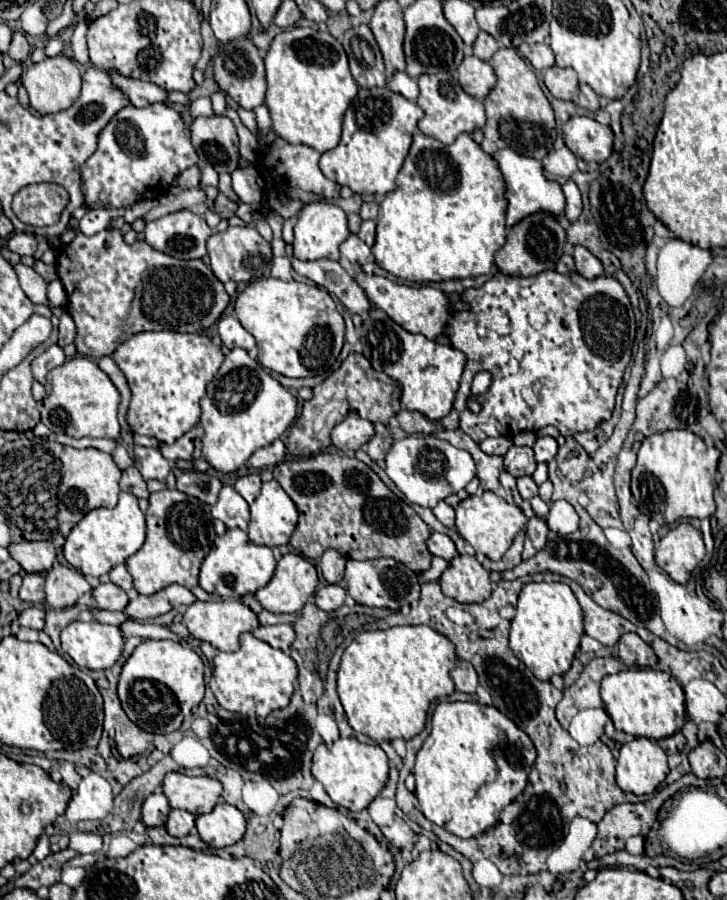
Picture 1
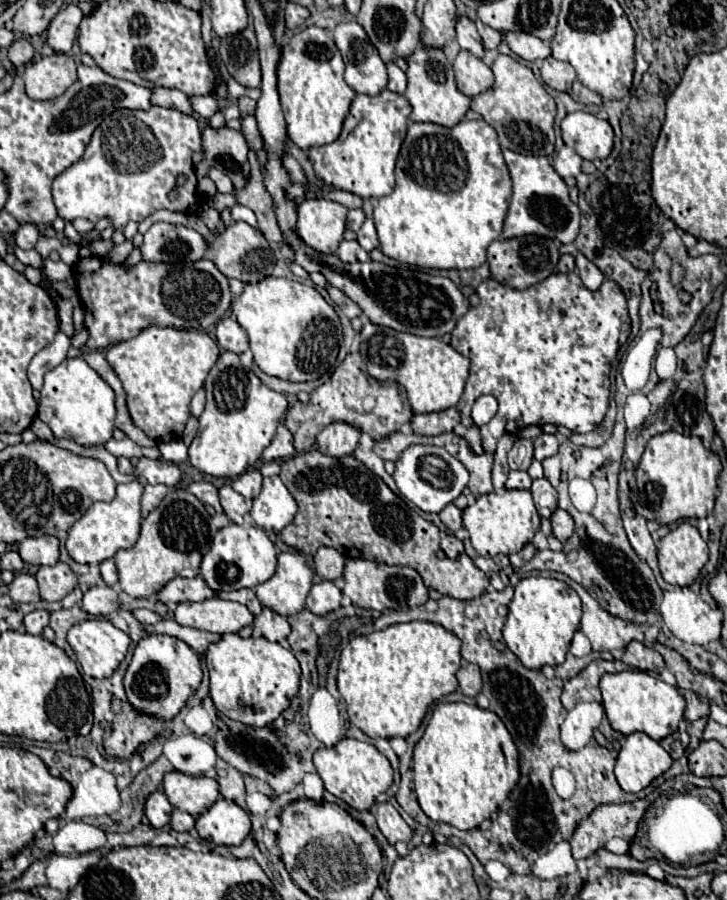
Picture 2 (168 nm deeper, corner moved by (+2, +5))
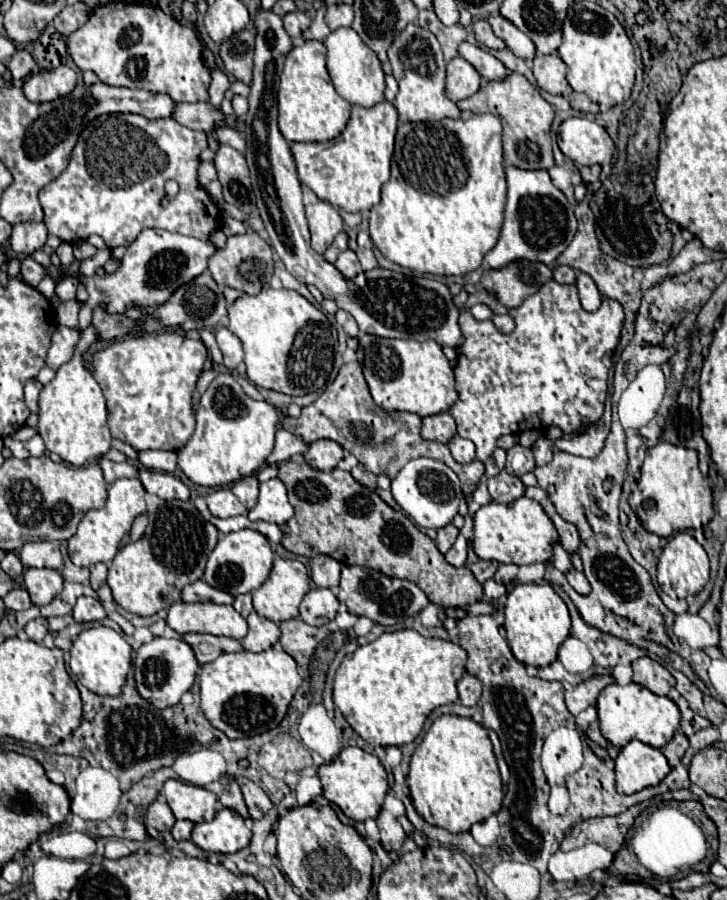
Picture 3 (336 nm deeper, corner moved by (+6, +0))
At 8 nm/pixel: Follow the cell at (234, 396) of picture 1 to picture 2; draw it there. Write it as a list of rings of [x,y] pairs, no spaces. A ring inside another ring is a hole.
[[[229,350],[223,352],[219,356],[219,360],[215,362],[215,366],[211,368],[211,372],[205,380],[205,392],[207,392],[207,404],[199,418],[199,432],[189,446],[189,462],[197,470],[211,474],[211,476],[221,476],[221,478],[239,476],[241,472],[245,472],[249,466],[253,466],[259,460],[261,452],[273,440],[275,428],[277,428],[279,420],[283,418],[283,414],[287,412],[287,398],[285,398],[285,394],[267,388],[255,376],[253,370],[245,370],[239,360],[239,354],[233,354]]]

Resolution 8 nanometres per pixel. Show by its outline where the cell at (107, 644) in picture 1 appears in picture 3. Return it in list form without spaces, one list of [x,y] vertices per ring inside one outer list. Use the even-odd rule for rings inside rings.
[[[91,627],[79,633],[73,641],[69,667],[73,675],[81,681],[81,685],[93,691],[95,695],[119,695],[121,687],[127,681],[127,673],[131,671],[131,657],[133,649],[123,635],[115,633],[109,627]]]

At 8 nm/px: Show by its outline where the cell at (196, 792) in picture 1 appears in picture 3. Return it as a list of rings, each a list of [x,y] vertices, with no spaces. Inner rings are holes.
[[[169,779],[163,787],[163,797],[169,803],[175,819],[201,823],[201,821],[213,819],[215,815],[217,797],[203,787]]]

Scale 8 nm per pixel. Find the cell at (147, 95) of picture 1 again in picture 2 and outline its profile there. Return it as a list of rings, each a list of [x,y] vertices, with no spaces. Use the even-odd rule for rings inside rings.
[[[153,88],[153,104],[163,106],[163,108],[175,108],[183,114],[193,112],[189,96],[183,94],[181,90],[175,90],[175,88]]]

